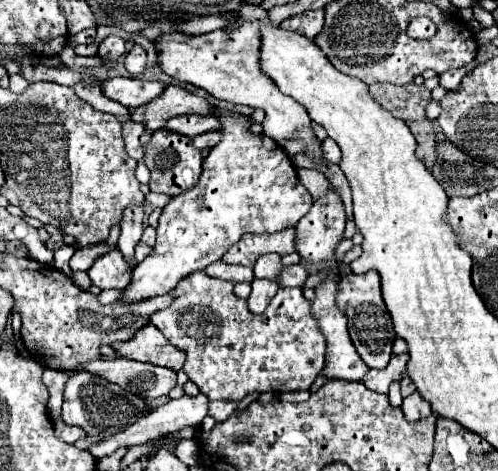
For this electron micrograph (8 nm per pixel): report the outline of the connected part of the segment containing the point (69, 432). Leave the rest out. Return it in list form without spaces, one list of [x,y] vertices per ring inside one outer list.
[[[57,421],[57,423],[55,423],[55,435],[57,435],[59,439],[63,439],[65,443],[71,443],[71,445],[73,445],[77,439],[85,437],[83,429],[73,427],[73,425],[63,425],[63,421]]]

